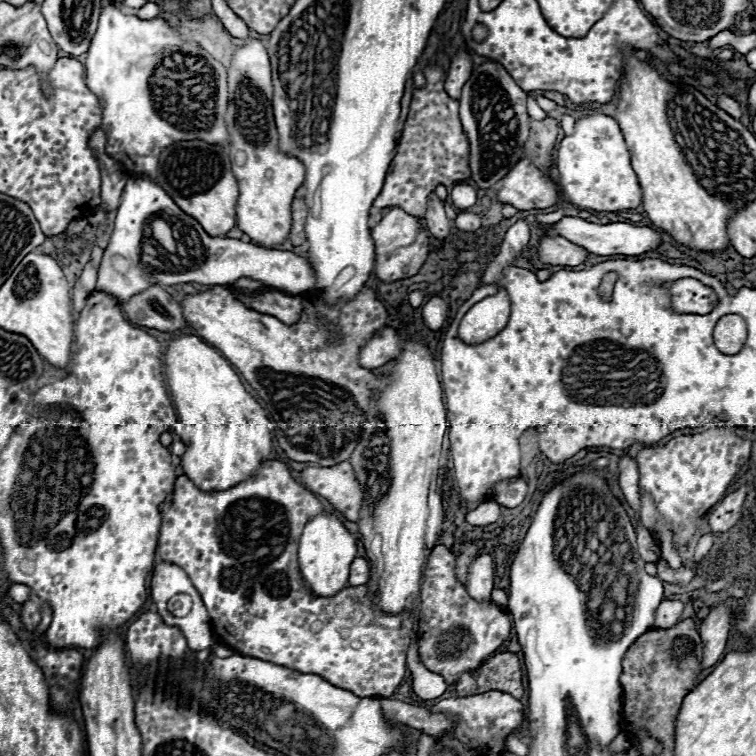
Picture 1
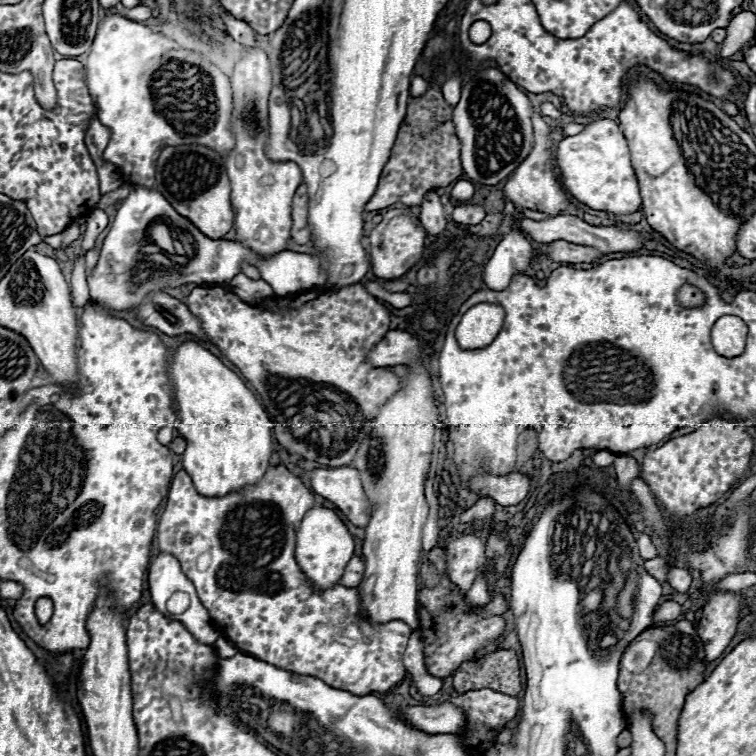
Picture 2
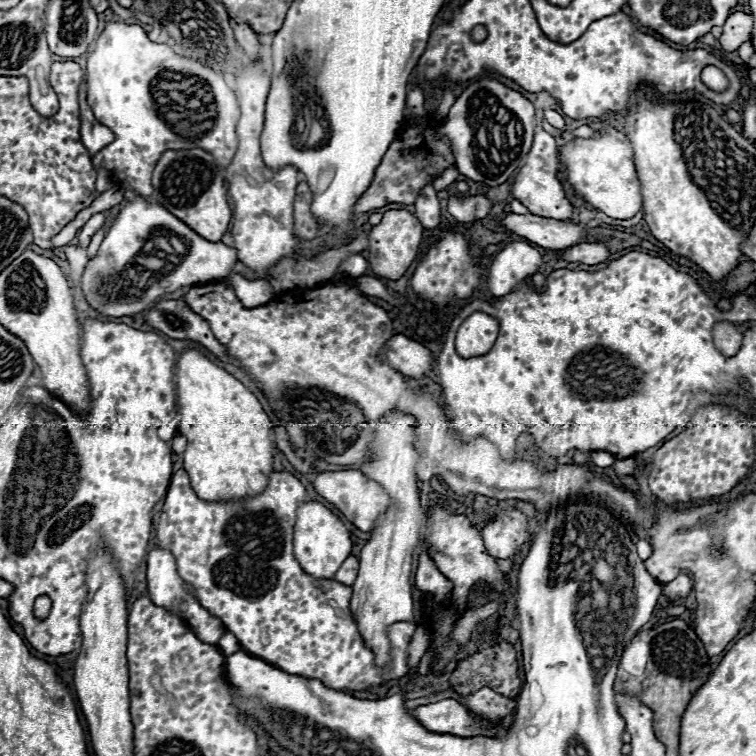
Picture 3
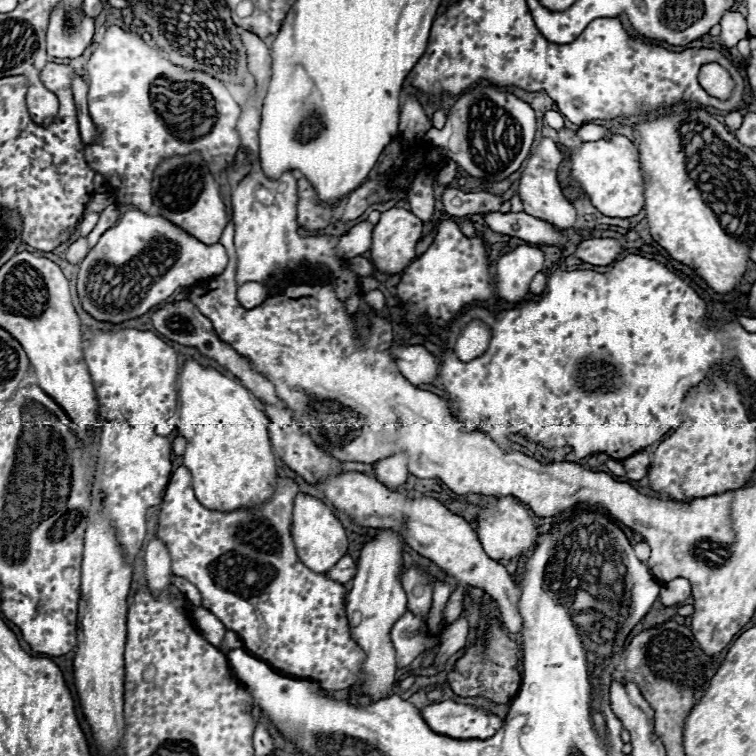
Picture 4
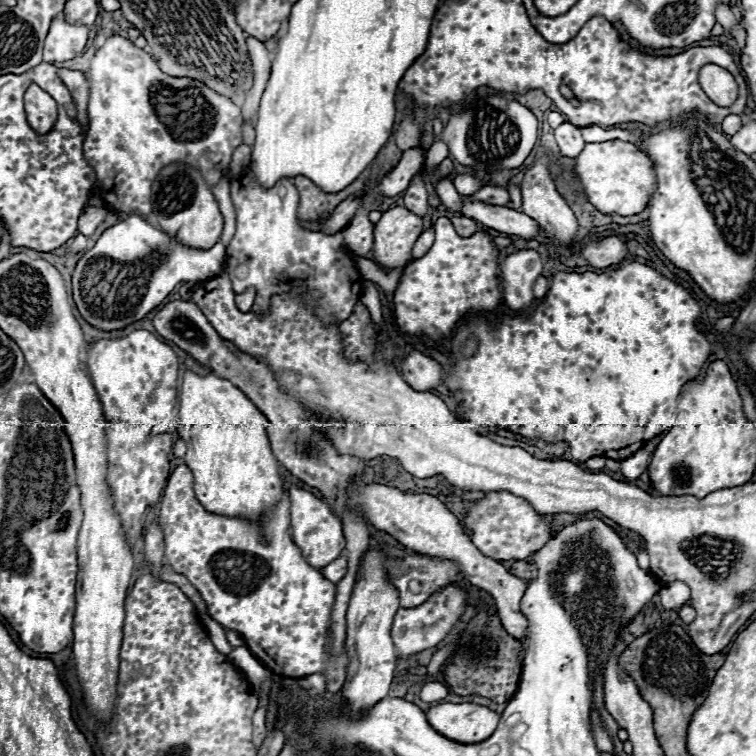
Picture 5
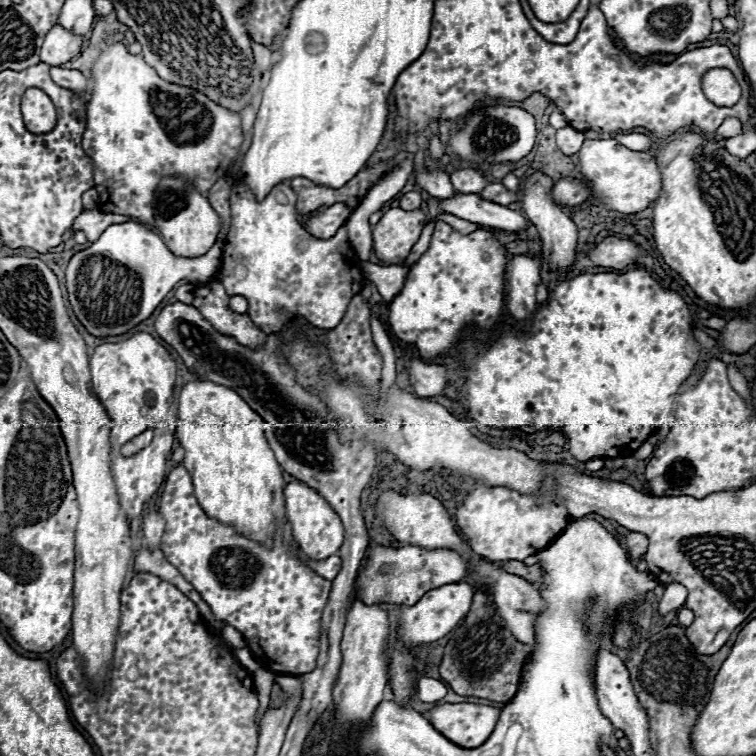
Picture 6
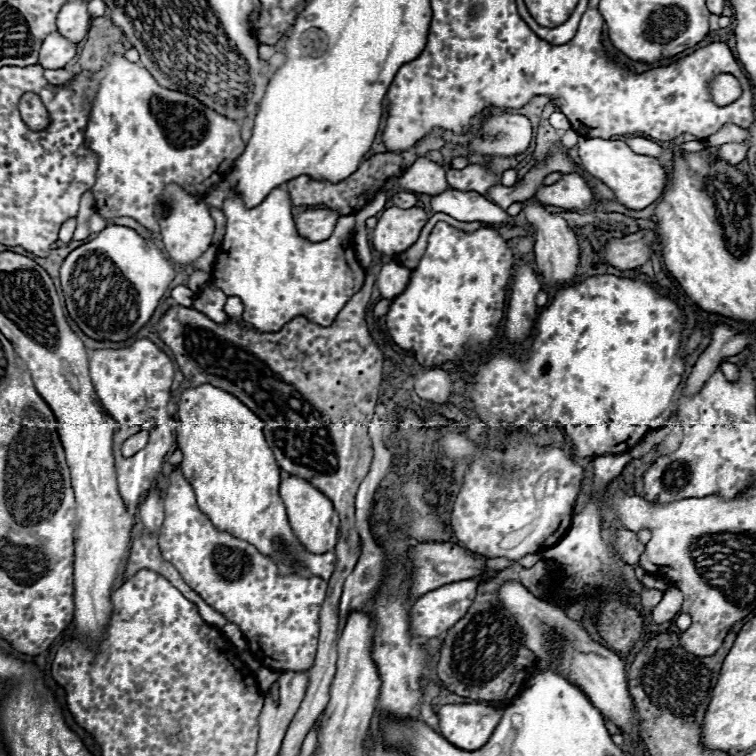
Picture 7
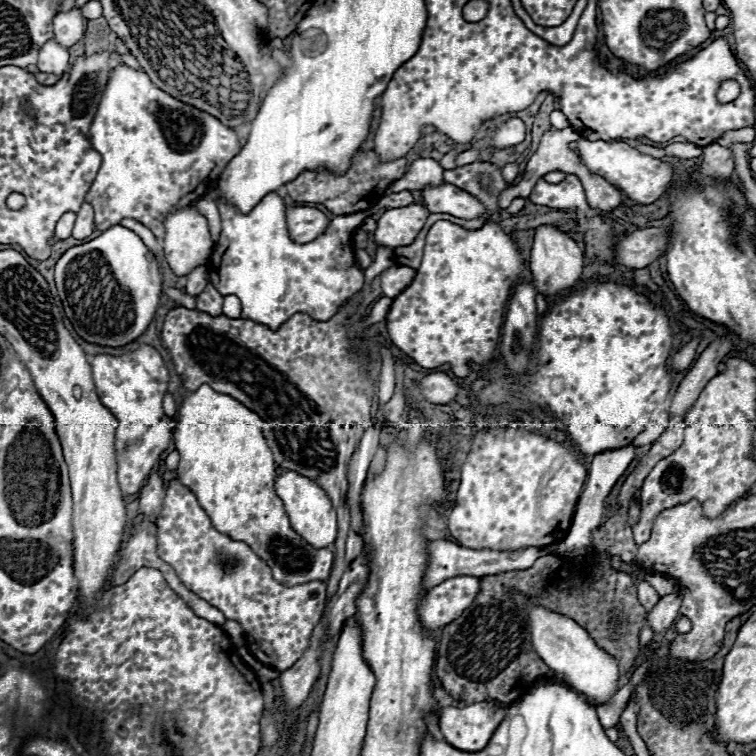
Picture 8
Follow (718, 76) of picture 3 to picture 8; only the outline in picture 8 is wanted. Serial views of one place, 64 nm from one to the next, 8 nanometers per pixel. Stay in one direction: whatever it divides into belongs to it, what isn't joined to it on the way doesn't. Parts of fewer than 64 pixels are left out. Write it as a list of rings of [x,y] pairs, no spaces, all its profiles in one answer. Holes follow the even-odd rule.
[[[724,80],[718,88],[718,100],[720,102],[730,102],[730,100],[736,100],[740,94],[740,86],[734,82],[734,80]]]

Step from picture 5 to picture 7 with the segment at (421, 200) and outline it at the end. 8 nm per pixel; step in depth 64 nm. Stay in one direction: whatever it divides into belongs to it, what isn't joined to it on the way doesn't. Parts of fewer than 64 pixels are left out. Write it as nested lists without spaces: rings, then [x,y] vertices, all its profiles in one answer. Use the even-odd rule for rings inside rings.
[[[398,192],[390,198],[390,204],[396,208],[412,208],[412,206],[416,206],[416,202],[418,200],[416,200],[414,192]]]

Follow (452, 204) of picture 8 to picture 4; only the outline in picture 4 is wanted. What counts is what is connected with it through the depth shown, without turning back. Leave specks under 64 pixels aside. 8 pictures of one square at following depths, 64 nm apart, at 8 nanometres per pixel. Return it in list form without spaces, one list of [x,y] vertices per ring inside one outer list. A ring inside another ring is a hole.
[[[484,212],[482,218],[494,232],[516,236],[530,244],[558,246],[568,240],[564,232],[526,212]]]

